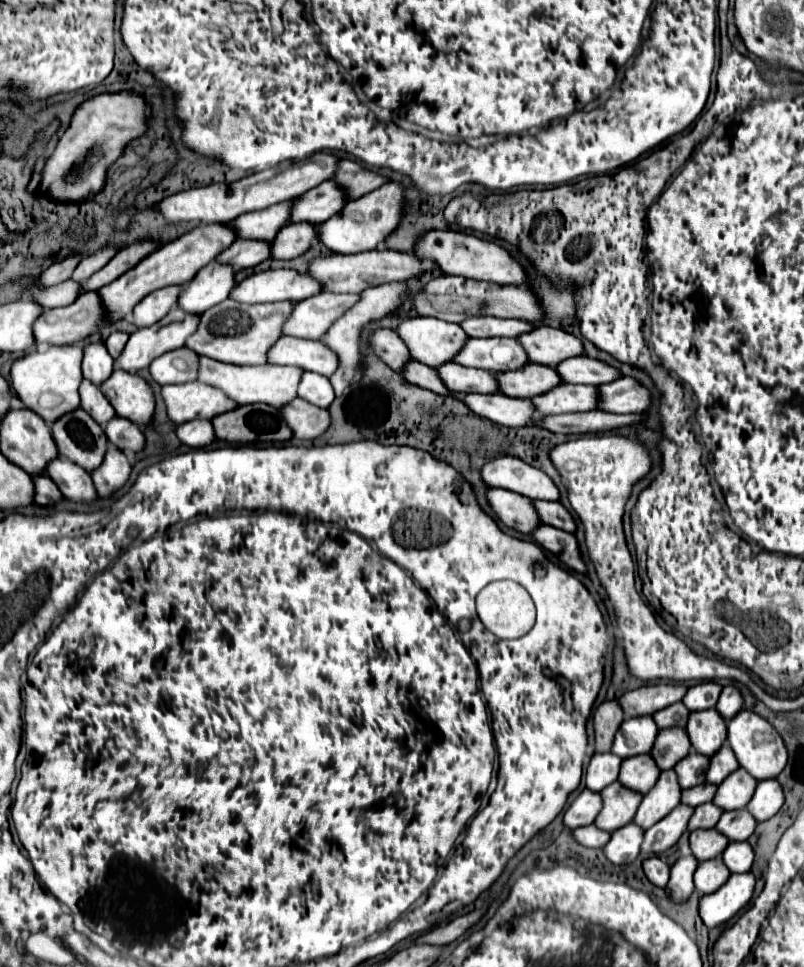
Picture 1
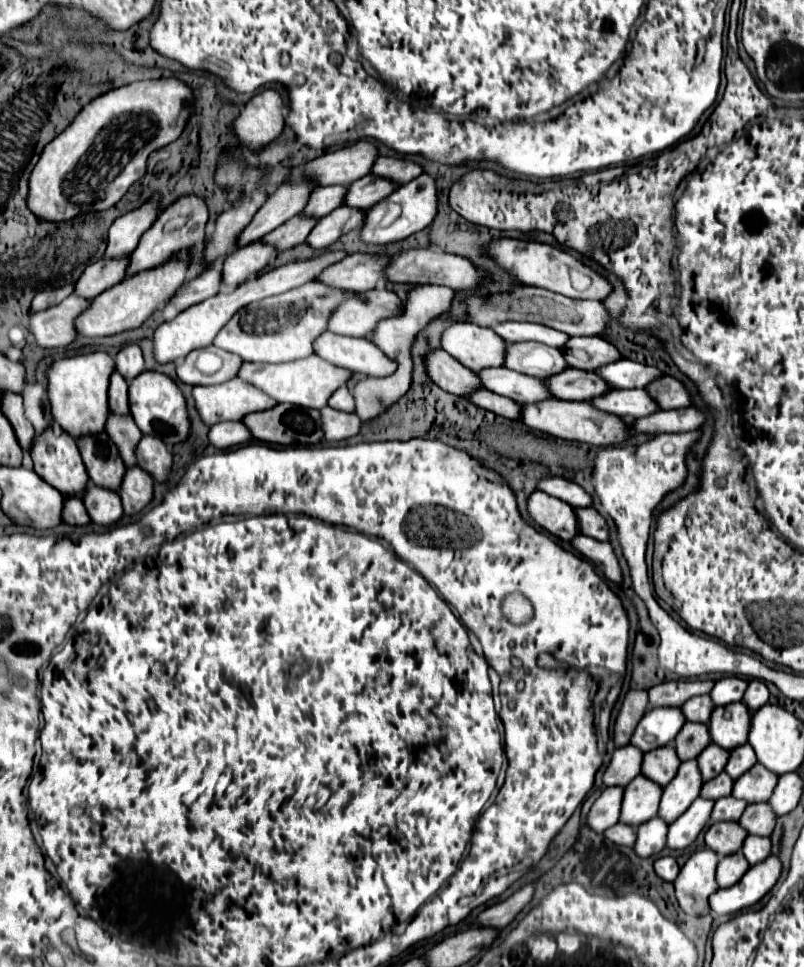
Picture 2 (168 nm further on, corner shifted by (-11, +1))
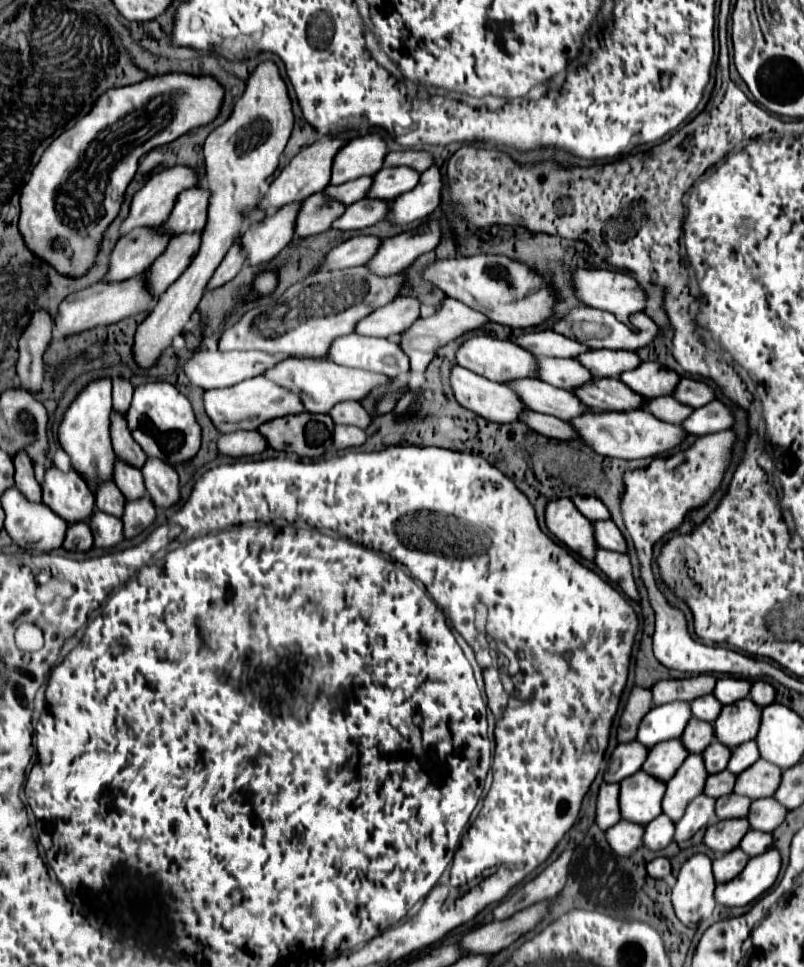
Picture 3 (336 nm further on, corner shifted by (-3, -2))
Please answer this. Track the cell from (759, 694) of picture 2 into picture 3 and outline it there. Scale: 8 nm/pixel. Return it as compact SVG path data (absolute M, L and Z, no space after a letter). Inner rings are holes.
M758 680L758 682L754 682L754 686L750 690L750 698L756 702L756 706L764 708L764 706L768 706L768 704L774 702L776 690L774 690L772 684L768 684L764 680Z

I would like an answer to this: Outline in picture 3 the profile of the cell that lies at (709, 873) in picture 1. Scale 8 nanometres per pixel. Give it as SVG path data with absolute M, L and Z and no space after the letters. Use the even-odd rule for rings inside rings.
M736 848L724 856L718 856L714 860L714 878L716 882L728 882L732 878L736 878L744 866L748 864L750 856L742 850L742 848Z

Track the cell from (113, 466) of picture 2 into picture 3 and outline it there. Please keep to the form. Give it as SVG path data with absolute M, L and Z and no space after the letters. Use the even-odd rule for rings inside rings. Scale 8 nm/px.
M106 482L96 490L96 508L98 510L102 510L110 516L122 518L124 504L126 504L126 500L124 500L124 496L120 494L120 490L116 488L114 482Z

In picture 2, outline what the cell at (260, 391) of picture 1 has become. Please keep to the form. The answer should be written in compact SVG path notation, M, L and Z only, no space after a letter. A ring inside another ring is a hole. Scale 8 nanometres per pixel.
M310 355L306 359L298 359L292 363L278 363L278 365L242 363L242 367L238 369L238 377L242 381L258 387L260 391L264 391L276 403L296 403L300 407L320 409L328 403L328 395L332 395L332 391L336 391L336 387L342 387L348 381L350 371L332 367L330 363L324 363L324 359Z

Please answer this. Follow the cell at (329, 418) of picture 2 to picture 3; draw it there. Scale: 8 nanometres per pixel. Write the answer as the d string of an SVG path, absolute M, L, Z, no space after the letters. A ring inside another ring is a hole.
M336 426L336 430L334 430L334 446L338 450L362 446L364 442L366 442L366 432L356 426Z

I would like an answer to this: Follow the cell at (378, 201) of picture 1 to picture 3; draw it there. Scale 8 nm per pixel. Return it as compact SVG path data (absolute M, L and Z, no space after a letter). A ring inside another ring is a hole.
M436 166L422 172L420 182L414 190L394 198L390 202L390 216L396 224L410 224L414 220L426 218L440 204L442 196L442 174Z

